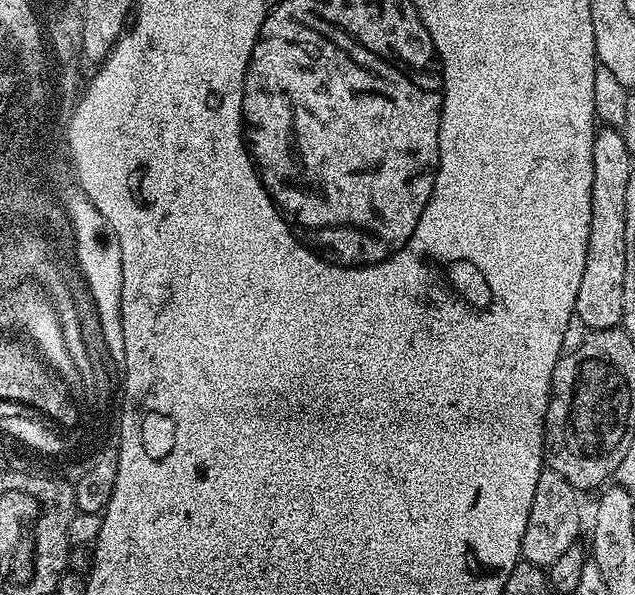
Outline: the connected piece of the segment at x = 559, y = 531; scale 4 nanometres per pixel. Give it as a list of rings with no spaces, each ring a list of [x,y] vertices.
[[[546,468],[537,480],[537,492],[533,492],[533,508],[529,508],[529,524],[525,524],[522,561],[532,562],[534,566],[549,568],[579,539],[579,498],[580,495],[561,476]]]

